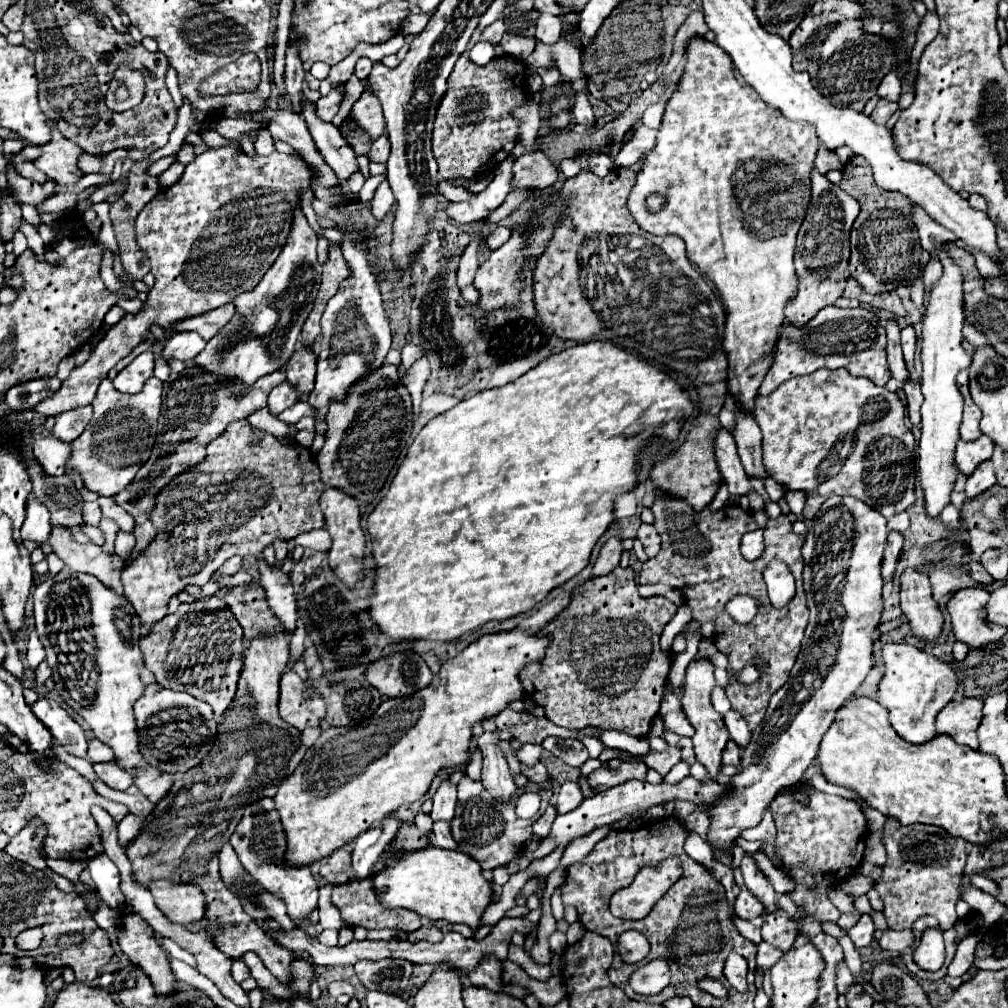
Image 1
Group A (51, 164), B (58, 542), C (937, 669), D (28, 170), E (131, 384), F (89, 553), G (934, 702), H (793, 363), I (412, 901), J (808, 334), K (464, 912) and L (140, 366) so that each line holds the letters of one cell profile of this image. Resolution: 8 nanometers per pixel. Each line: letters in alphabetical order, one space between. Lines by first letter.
A
B F
C G
D
E L
H J
I K

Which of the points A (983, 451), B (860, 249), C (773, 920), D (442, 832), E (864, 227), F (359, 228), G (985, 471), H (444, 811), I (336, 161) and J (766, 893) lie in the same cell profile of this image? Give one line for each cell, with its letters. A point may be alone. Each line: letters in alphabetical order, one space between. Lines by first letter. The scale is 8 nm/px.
A
B E
C
D
F
G
H
I
J

